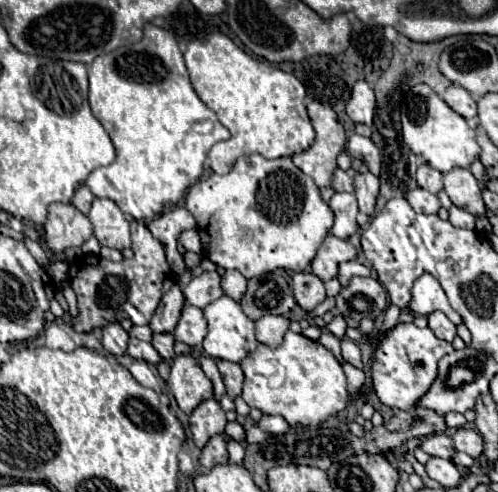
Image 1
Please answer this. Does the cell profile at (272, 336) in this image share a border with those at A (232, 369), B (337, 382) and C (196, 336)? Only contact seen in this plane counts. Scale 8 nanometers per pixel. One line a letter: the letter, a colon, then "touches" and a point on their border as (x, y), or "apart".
A: apart
B: touches (274, 347)
C: apart

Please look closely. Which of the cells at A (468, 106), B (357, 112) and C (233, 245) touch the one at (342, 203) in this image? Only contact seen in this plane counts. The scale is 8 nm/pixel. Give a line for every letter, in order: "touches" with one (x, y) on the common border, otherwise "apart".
A: apart
B: apart
C: touches (333, 216)

